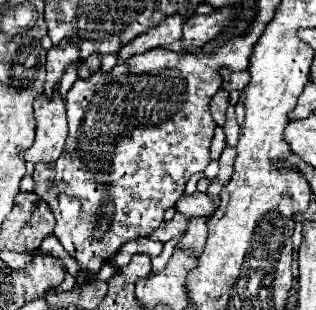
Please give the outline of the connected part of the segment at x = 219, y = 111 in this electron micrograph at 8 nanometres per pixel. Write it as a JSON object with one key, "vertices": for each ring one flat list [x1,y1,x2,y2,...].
{"vertices":[[221,88,215,94,215,98,211,98,211,104,209,104,211,114,213,114,213,120,217,122,217,126,223,126,225,124,225,110,227,110,227,106,229,106,229,92]]}

